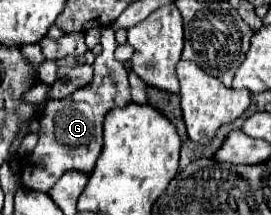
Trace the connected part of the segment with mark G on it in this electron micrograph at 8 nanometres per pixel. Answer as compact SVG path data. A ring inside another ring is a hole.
M111 27L101 29L101 45L103 53L95 57L93 69L93 81L75 93L71 93L65 99L47 99L41 115L39 115L39 143L35 151L25 157L23 167L21 167L21 183L27 189L33 191L43 191L51 189L55 181L65 171L85 171L91 173L95 167L97 157L101 155L103 147L103 115L113 109L113 107L123 107L131 101L129 95L129 81L127 81L127 69L123 63L115 61L113 51L117 47L115 43L115 33Z

